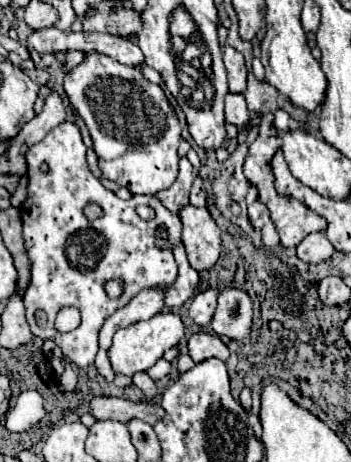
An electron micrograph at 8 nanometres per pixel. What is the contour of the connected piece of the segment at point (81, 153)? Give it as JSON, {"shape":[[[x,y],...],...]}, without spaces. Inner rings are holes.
{"shape":[[[71,121],[57,125],[55,129],[51,129],[45,135],[43,141],[31,145],[27,149],[27,177],[29,177],[27,191],[29,193],[27,193],[27,199],[23,201],[23,205],[19,207],[21,219],[23,219],[23,241],[25,241],[27,257],[31,263],[31,283],[23,295],[27,323],[31,325],[31,333],[35,337],[41,337],[41,339],[53,337],[57,347],[63,351],[63,357],[81,369],[93,365],[95,355],[99,351],[97,333],[109,315],[113,315],[119,307],[125,307],[143,289],[149,289],[149,287],[161,287],[163,289],[163,287],[173,285],[173,281],[177,277],[177,265],[175,265],[173,253],[169,249],[159,249],[155,245],[155,231],[159,227],[165,227],[167,229],[167,241],[181,243],[181,219],[179,217],[173,217],[173,213],[169,213],[155,195],[133,195],[129,201],[119,199],[113,191],[105,189],[101,185],[101,181],[91,173],[91,169],[87,165],[85,151],[87,151],[87,147],[81,139],[81,133],[77,129],[77,125]],[[41,163],[47,163],[49,169],[41,171]],[[89,203],[99,205],[103,209],[103,215],[93,219],[93,221],[87,219],[83,209]],[[141,203],[151,205],[155,209],[155,219],[143,221],[137,217],[135,207]],[[113,279],[123,283],[123,293],[119,299],[111,299],[105,291],[105,283],[113,281]],[[65,305],[77,307],[81,311],[83,321],[81,321],[81,327],[77,327],[69,333],[57,333],[53,323],[55,323],[56,315]],[[37,309],[43,309],[47,313],[49,323],[45,329],[37,327],[37,323],[33,319]]]}

